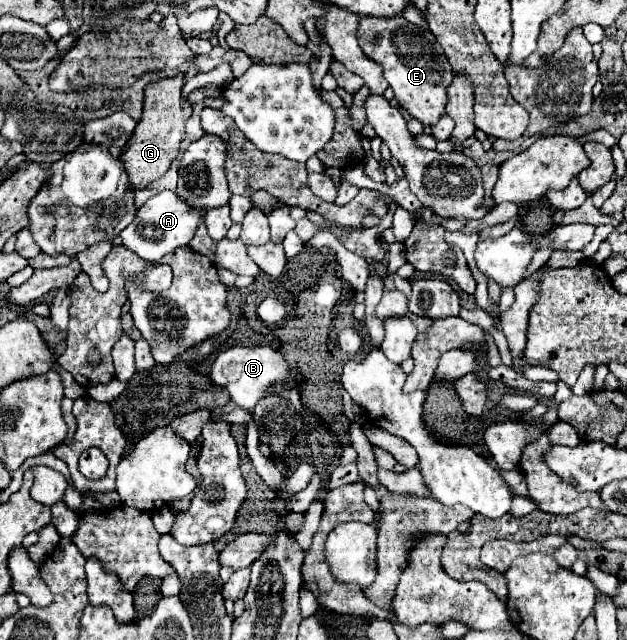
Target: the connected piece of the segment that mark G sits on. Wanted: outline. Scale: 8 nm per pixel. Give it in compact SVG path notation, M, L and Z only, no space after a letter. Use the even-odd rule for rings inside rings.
M177 74L173 78L163 78L159 82L151 82L145 86L143 118L139 120L139 124L131 136L131 142L127 142L127 146L123 148L123 154L121 154L121 160L129 174L131 190L143 188L149 182L161 178L179 154L179 144L185 136L185 122L193 112L191 102L181 96L183 78L185 78L185 74Z

